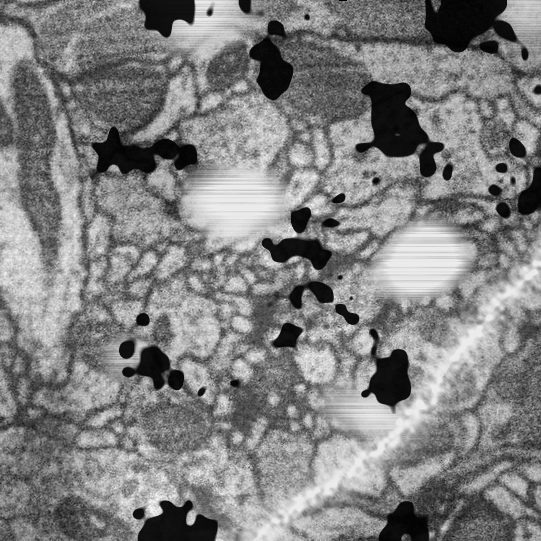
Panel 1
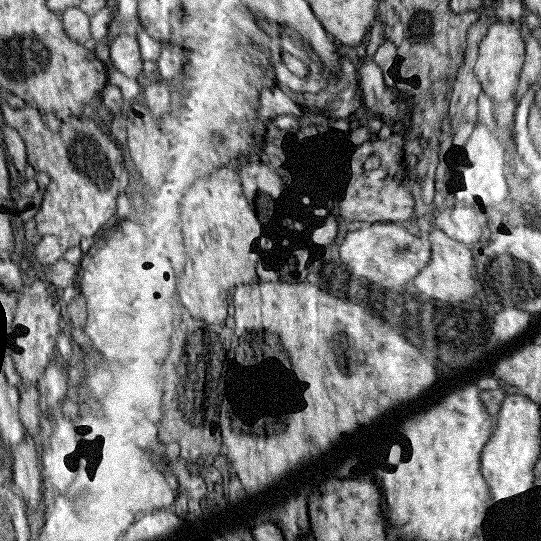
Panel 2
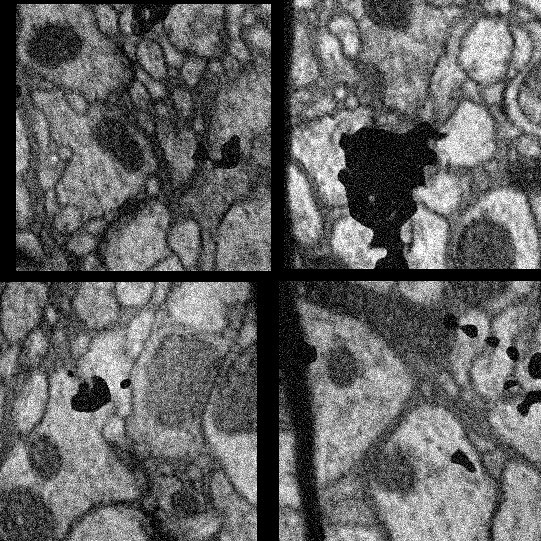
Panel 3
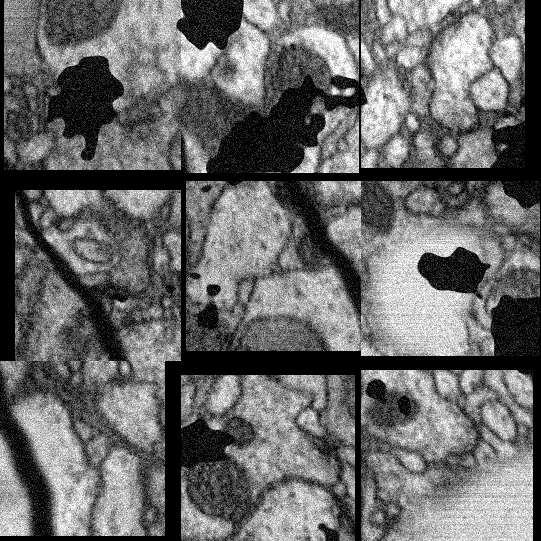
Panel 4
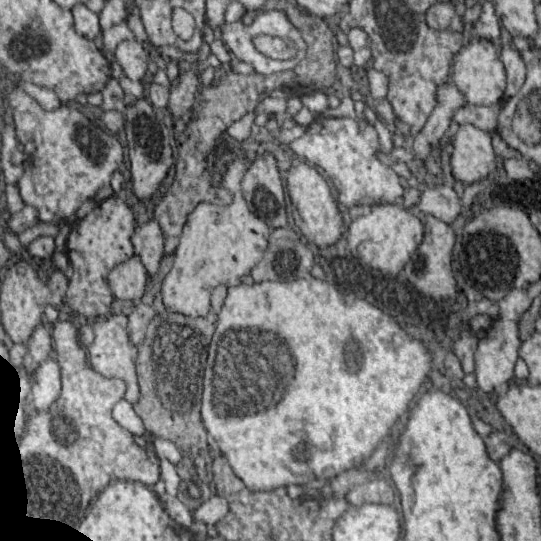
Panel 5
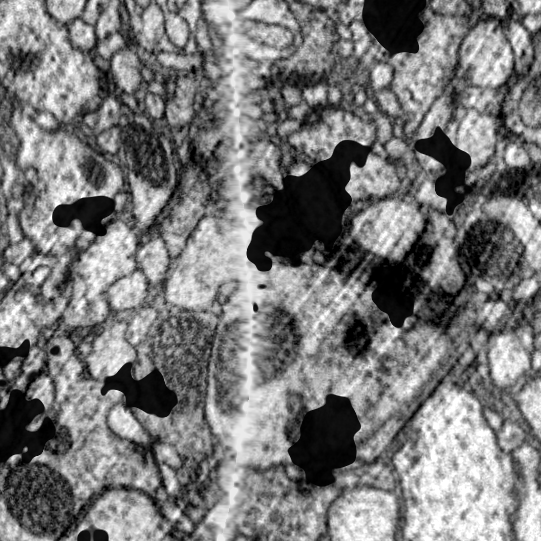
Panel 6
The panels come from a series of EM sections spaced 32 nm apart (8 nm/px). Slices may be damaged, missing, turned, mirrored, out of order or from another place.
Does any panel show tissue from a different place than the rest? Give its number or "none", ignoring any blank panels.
1

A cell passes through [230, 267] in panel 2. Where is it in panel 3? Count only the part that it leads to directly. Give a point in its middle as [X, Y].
[261, 248]

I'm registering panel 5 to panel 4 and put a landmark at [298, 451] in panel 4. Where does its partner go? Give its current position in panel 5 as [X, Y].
[119, 449]

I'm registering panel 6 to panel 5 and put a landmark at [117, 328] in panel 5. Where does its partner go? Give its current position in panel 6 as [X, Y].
[115, 336]

